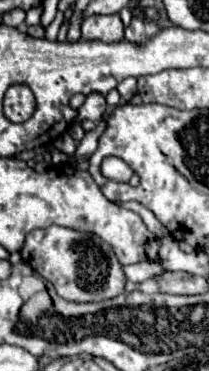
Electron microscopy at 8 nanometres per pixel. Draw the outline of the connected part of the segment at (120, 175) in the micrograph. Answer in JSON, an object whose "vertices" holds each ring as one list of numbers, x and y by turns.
{"vertices":[[106,157,102,163,102,173,112,181,128,181,132,177,132,169,118,157]]}

